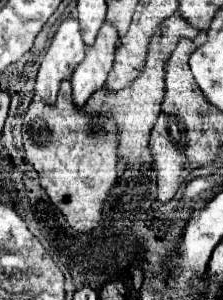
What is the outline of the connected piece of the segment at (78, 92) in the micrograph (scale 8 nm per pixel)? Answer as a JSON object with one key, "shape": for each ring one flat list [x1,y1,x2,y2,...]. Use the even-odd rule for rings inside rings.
{"shape":[[103,24,101,32,97,34,97,40,93,46,89,46,85,60,77,66,71,84,73,84,73,104,77,108,83,108,93,92,101,90,107,74,115,60,115,42,117,42,117,30,111,24]]}

